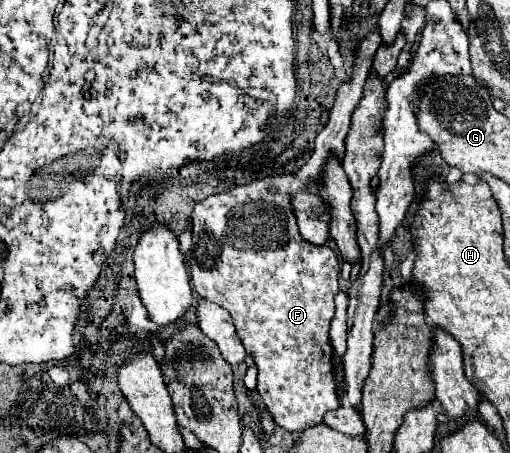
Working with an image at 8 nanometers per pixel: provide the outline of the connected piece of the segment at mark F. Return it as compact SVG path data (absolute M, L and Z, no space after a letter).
M375 27L361 41L353 65L353 77L347 83L341 83L335 105L329 115L329 123L323 127L323 131L319 131L311 159L297 173L273 175L227 189L197 203L193 211L193 251L189 255L191 283L203 299L217 303L219 307L227 309L233 317L235 329L245 345L245 351L253 355L255 365L259 369L257 391L263 403L267 405L267 411L271 413L273 421L285 431L301 433L305 431L305 427L321 423L327 411L333 411L341 405L335 391L333 349L327 335L329 321L335 315L333 297L339 291L339 261L335 251L327 245L313 245L301 237L297 219L293 215L291 195L297 191L307 191L311 185L321 185L321 163L325 163L325 155L329 155L329 151L337 151L337 155L343 155L345 135L351 125L351 113L363 95L363 83L369 75L373 55L379 45L381 35L377 35Z

